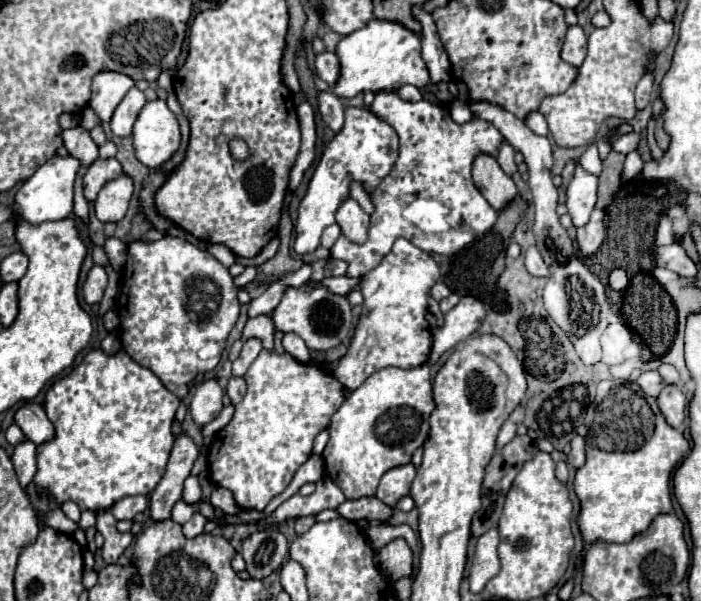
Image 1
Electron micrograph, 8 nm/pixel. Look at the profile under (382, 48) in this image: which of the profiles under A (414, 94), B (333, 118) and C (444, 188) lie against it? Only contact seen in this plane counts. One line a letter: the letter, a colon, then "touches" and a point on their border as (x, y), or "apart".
A: touches (411, 85)
B: touches (334, 93)
C: touches (386, 90)

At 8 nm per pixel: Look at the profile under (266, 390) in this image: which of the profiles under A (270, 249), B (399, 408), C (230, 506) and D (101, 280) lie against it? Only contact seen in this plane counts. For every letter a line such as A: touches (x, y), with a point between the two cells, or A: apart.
A: apart
B: touches (335, 412)
C: touches (231, 493)
D: apart

